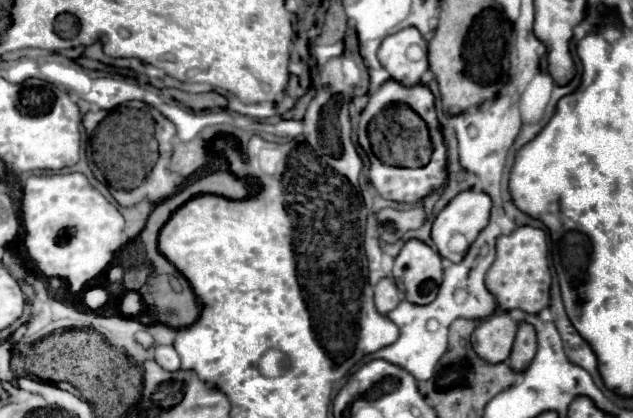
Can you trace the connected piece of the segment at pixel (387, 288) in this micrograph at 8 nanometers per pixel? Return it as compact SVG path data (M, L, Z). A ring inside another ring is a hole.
M382 278L374 286L374 304L382 314L388 314L390 310L394 310L394 306L398 306L398 302L400 302L400 292L396 282L392 278Z

